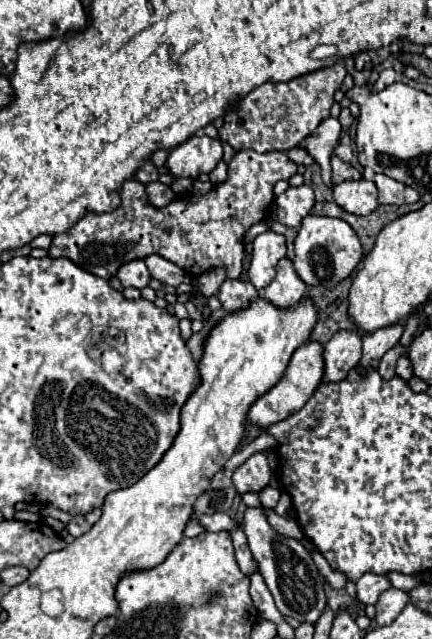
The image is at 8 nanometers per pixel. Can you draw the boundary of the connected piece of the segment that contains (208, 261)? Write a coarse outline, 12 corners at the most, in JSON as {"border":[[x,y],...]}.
{"border":[[240,150],[208,194],[164,208],[128,180],[50,258],[106,280],[160,254],[190,278],[238,278],[244,234],[290,180],[286,154]]}

